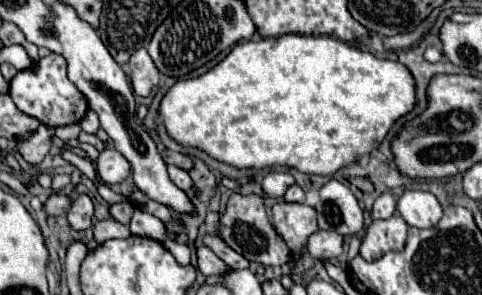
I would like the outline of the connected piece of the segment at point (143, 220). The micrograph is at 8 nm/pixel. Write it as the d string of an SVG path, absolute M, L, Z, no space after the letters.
M136 208L132 222L130 222L130 230L134 236L144 236L144 238L152 238L156 242L164 242L166 240L166 228L164 222L160 222L156 216L148 214L146 210Z

